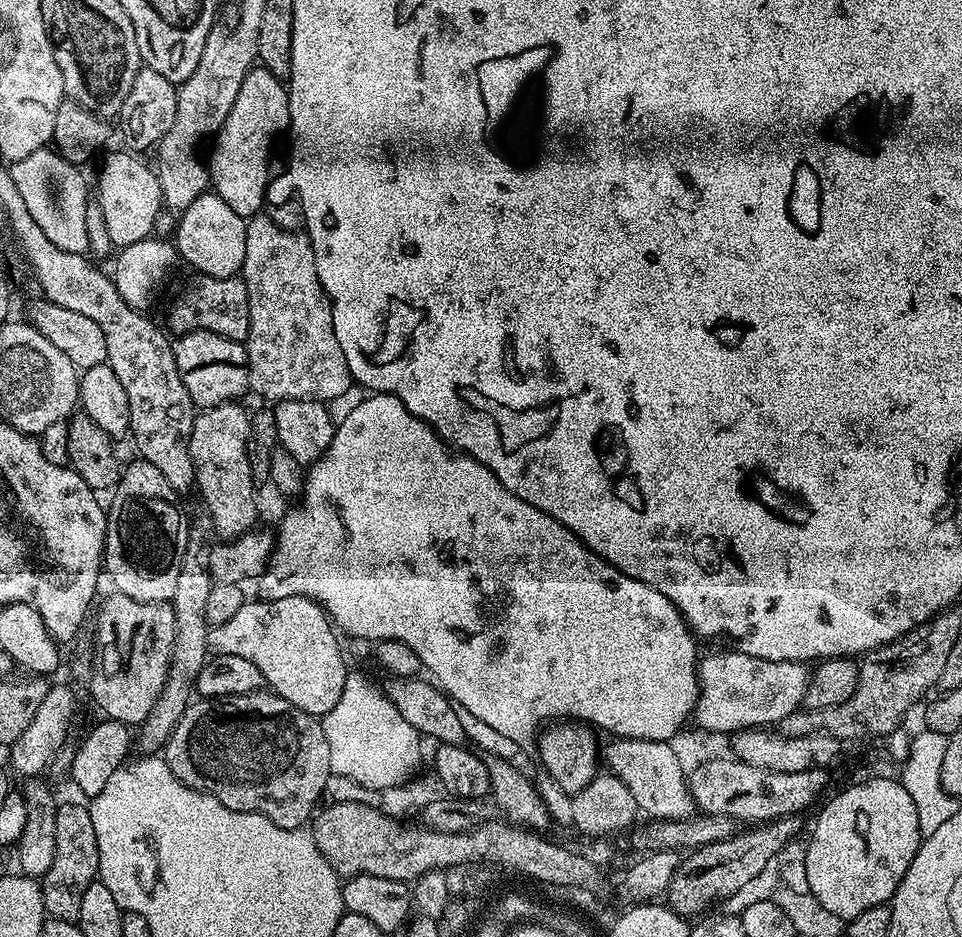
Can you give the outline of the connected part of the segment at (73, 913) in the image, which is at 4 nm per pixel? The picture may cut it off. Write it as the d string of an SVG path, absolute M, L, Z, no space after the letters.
M61 803L57 807L57 846L54 862L49 872L42 877L46 913L53 920L78 921L78 910L82 906L82 894L100 875L98 838L94 834L94 822L88 808L80 804Z

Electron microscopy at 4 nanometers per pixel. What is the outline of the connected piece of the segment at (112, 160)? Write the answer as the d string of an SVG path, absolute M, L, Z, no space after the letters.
M123 151L112 152L105 158L100 168L96 193L96 199L102 206L106 230L116 248L132 245L149 237L163 203L160 183L151 165L144 164L141 161L143 159L135 153Z

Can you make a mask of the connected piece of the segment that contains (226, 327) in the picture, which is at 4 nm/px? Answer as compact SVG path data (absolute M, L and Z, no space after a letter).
M193 275L193 280L177 294L168 308L169 333L183 334L206 330L222 338L247 341L250 330L250 298L246 294L246 282L239 275L210 277Z

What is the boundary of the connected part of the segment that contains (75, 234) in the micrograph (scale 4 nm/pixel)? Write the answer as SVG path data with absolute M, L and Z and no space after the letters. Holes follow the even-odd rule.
M51 147L34 150L26 158L15 161L10 168L14 183L26 202L26 210L30 210L34 222L42 226L46 238L62 250L70 250L81 254L89 251L86 232L86 206L90 199L88 184L77 165L64 160L59 152ZM52 188L60 188L60 208L52 197Z

